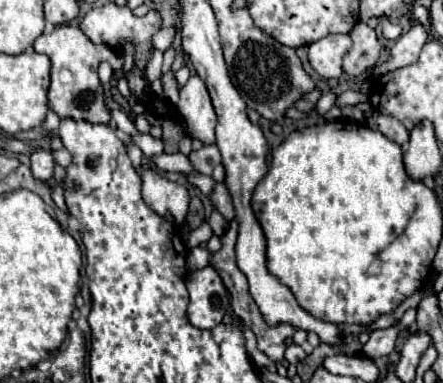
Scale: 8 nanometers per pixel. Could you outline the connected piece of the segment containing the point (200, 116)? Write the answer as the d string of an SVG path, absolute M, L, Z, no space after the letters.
M192 75L188 83L180 91L178 101L178 115L182 125L190 137L200 139L204 145L212 145L214 127L216 127L216 113L208 95L204 81L198 75Z

